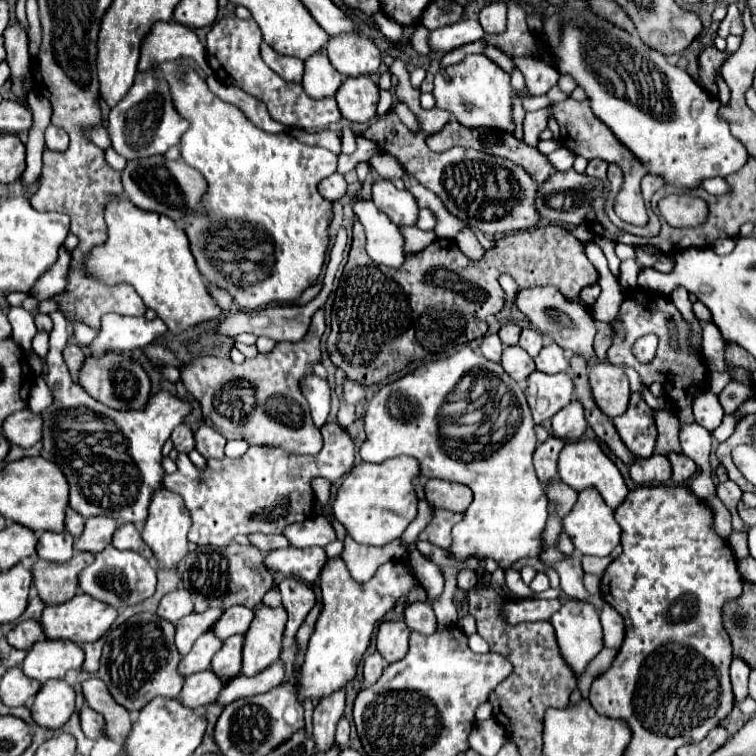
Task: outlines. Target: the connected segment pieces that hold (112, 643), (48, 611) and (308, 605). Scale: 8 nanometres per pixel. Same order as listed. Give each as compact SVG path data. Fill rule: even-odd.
M141 612L131 616L127 622L105 636L101 668L99 672L95 672L95 678L101 678L115 702L127 708L131 714L137 714L155 696L177 698L185 678L177 672L181 654L175 648L173 636L175 626L171 626L157 614Z
M75 594L65 604L45 606L39 622L43 626L43 634L47 640L61 640L63 638L63 640L71 640L81 646L85 642L99 640L111 628L115 618L117 618L117 610L113 606L105 606L103 602L89 598L87 594Z
M285 578L279 584L279 590L283 596L283 608L289 614L289 620L285 626L285 640L291 642L291 640L295 640L295 634L297 634L299 626L303 624L305 616L313 608L315 594L305 582L301 582L297 578Z

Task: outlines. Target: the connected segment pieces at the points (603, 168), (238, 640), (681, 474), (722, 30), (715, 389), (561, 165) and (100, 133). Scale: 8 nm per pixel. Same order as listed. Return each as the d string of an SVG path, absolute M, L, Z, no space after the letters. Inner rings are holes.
M591 160L591 162L589 162L589 166L587 166L587 170L585 170L585 174L590 177L599 178L603 181L604 186L608 185L606 175L608 166L609 164L607 164L607 162L601 162L601 160Z
M243 636L227 638L221 650L211 660L211 672L217 674L221 680L235 678L241 672L241 650L243 650Z
M669 454L667 458L669 458L671 468L673 468L671 480L673 480L675 484L683 484L683 482L687 482L689 478L693 478L697 466L695 466L695 462L693 462L691 458L685 458L685 456L681 456L681 454Z
M731 4L729 8L731 8L731 10L729 10L727 16L723 18L723 22L721 22L721 26L719 26L719 32L717 32L721 38L727 38L729 34L737 34L737 36L743 34L743 22L741 22L741 14L737 12L737 6Z
M711 372L707 384L713 394L719 394L729 382L731 382L731 372Z
M559 148L559 150L551 152L547 158L549 158L549 162L553 164L553 170L561 172L561 170L569 170L569 168L573 166L575 154L573 154L569 148Z
M99 126L97 130L91 130L91 142L97 144L99 148L103 148L103 150L107 150L111 146L109 136L107 136L107 130L103 126Z

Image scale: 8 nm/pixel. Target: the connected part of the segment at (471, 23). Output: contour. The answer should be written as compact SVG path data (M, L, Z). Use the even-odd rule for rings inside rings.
M461 20L451 26L443 26L429 32L429 48L433 52L451 52L463 44L485 38L485 32L477 20Z

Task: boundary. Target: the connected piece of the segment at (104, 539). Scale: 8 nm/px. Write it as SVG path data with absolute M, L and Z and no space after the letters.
M105 516L87 518L85 520L85 530L83 530L79 542L75 542L73 546L79 552L97 554L107 544L111 544L111 536L113 536L115 528L117 528L117 522L113 518L105 518Z

